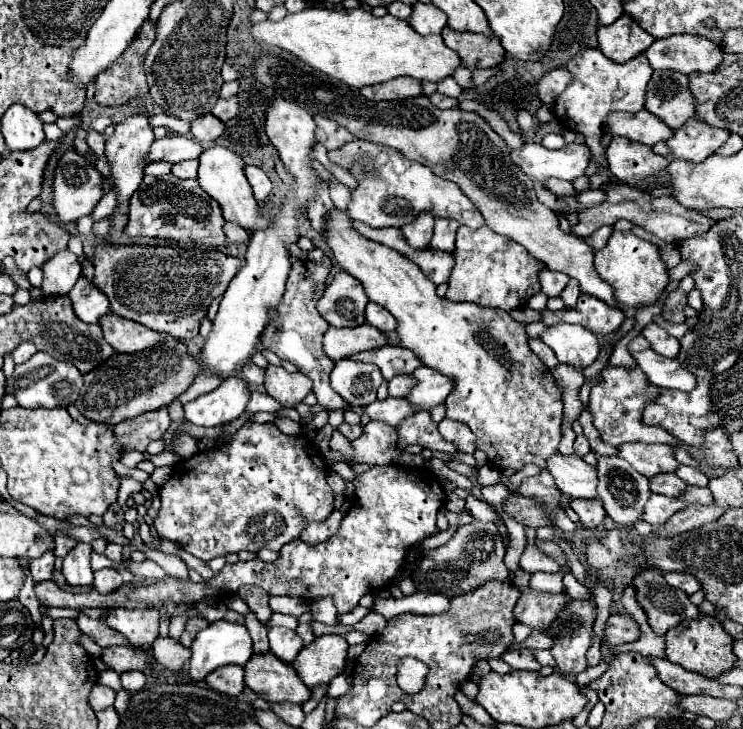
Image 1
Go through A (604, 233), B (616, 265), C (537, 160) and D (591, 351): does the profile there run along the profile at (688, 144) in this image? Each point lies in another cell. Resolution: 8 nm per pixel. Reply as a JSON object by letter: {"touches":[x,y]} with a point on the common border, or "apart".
{"A":"apart","B":"apart","C":"apart","D":"apart"}

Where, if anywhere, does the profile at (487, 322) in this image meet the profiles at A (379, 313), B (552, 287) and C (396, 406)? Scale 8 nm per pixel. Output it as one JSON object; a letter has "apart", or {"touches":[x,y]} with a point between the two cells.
{"A":{"touches":[386,310]},"B":"apart","C":"apart"}

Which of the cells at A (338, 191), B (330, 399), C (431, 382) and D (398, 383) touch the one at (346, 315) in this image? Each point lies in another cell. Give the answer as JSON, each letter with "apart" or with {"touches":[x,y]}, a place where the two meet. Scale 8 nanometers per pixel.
{"A":"apart","B":{"touches":[318,308]},"C":"apart","D":"apart"}

